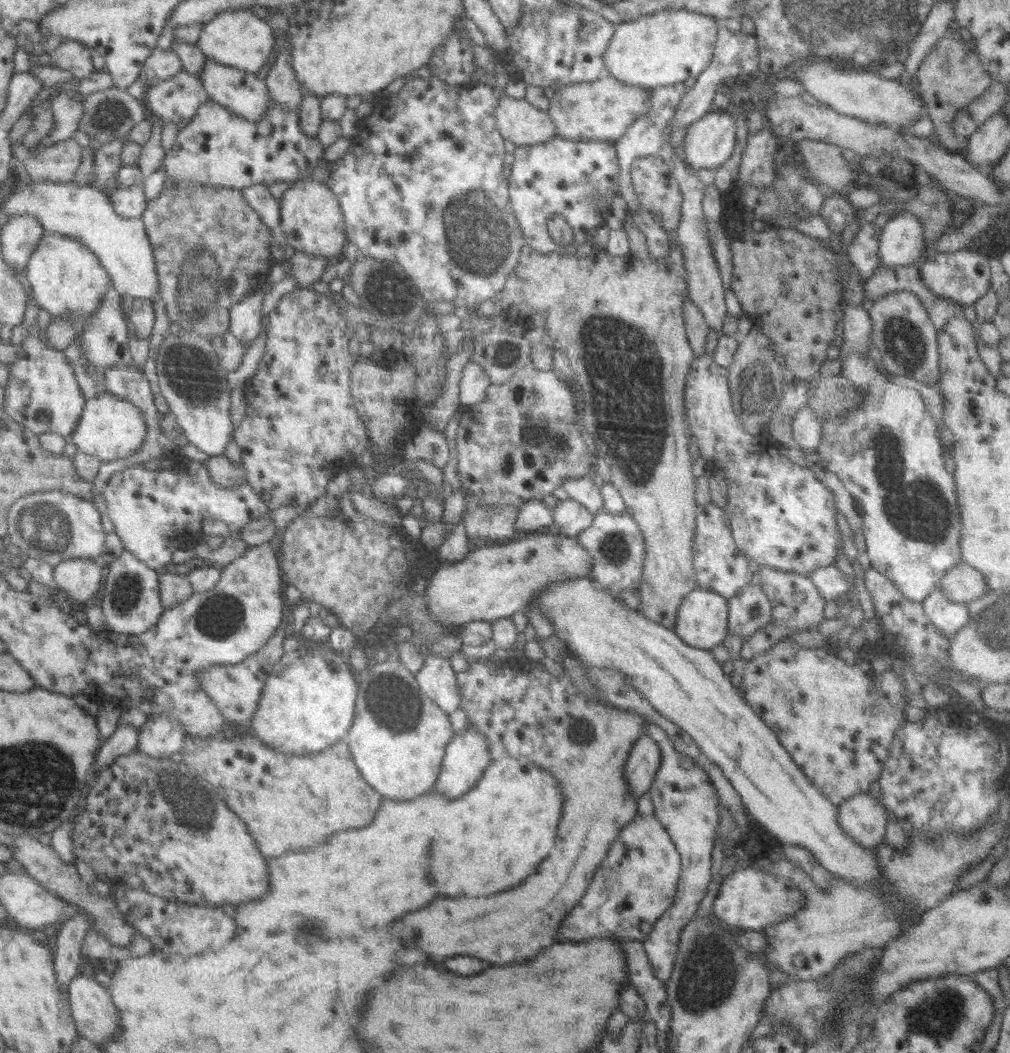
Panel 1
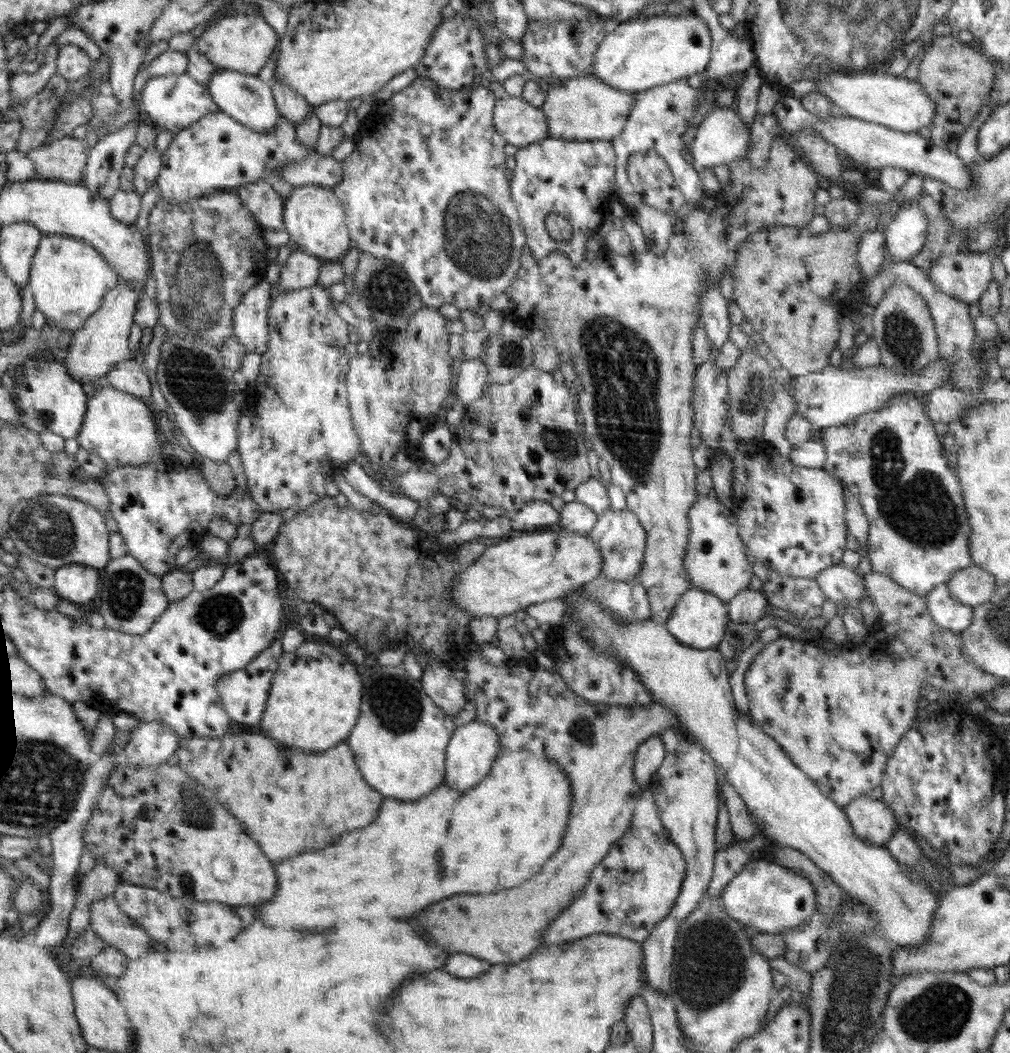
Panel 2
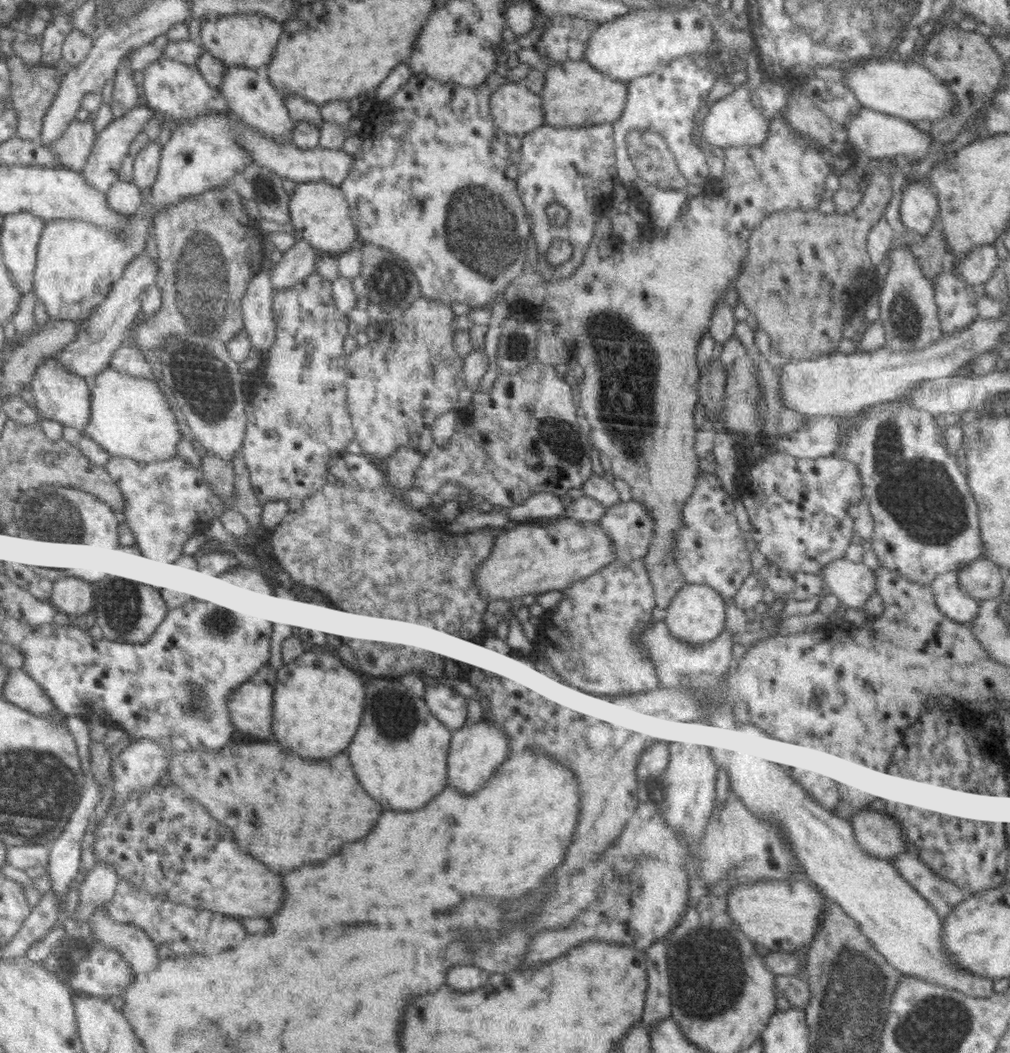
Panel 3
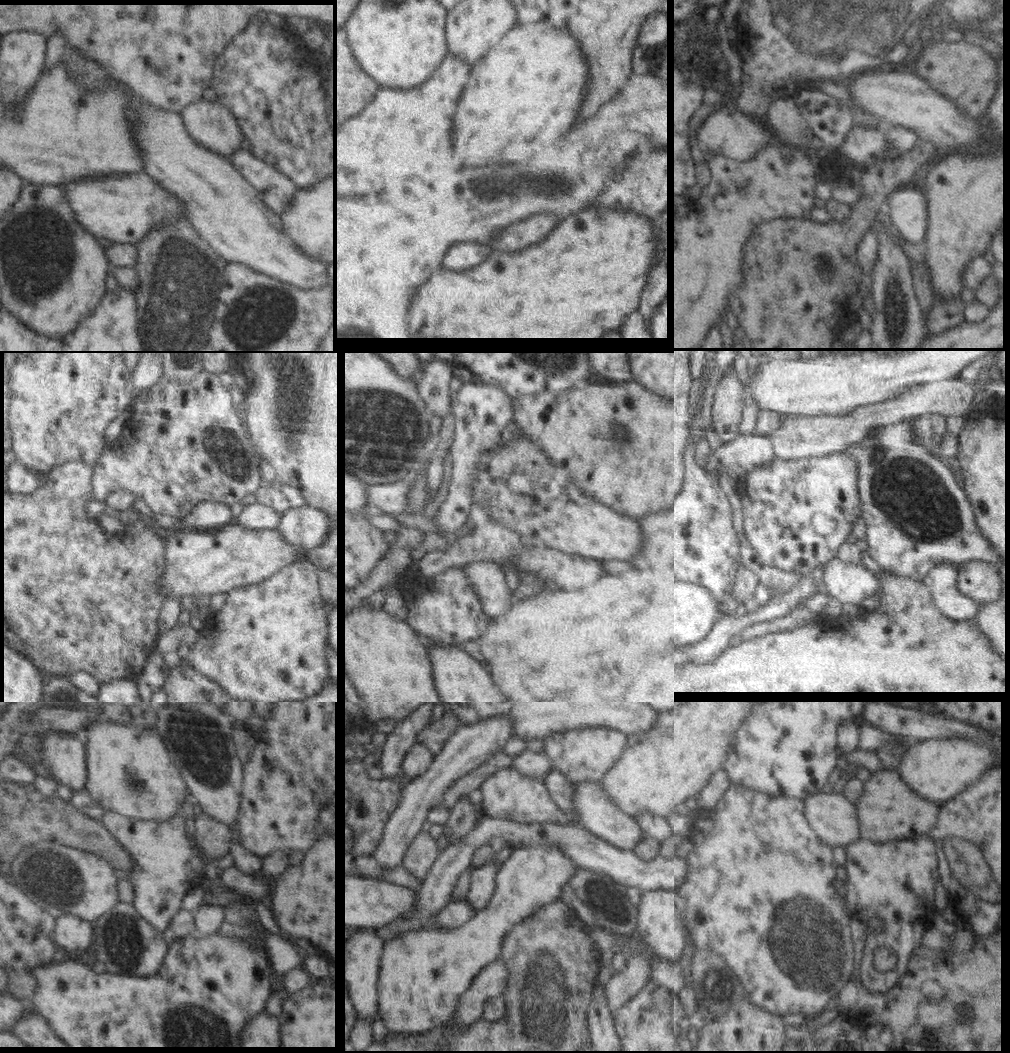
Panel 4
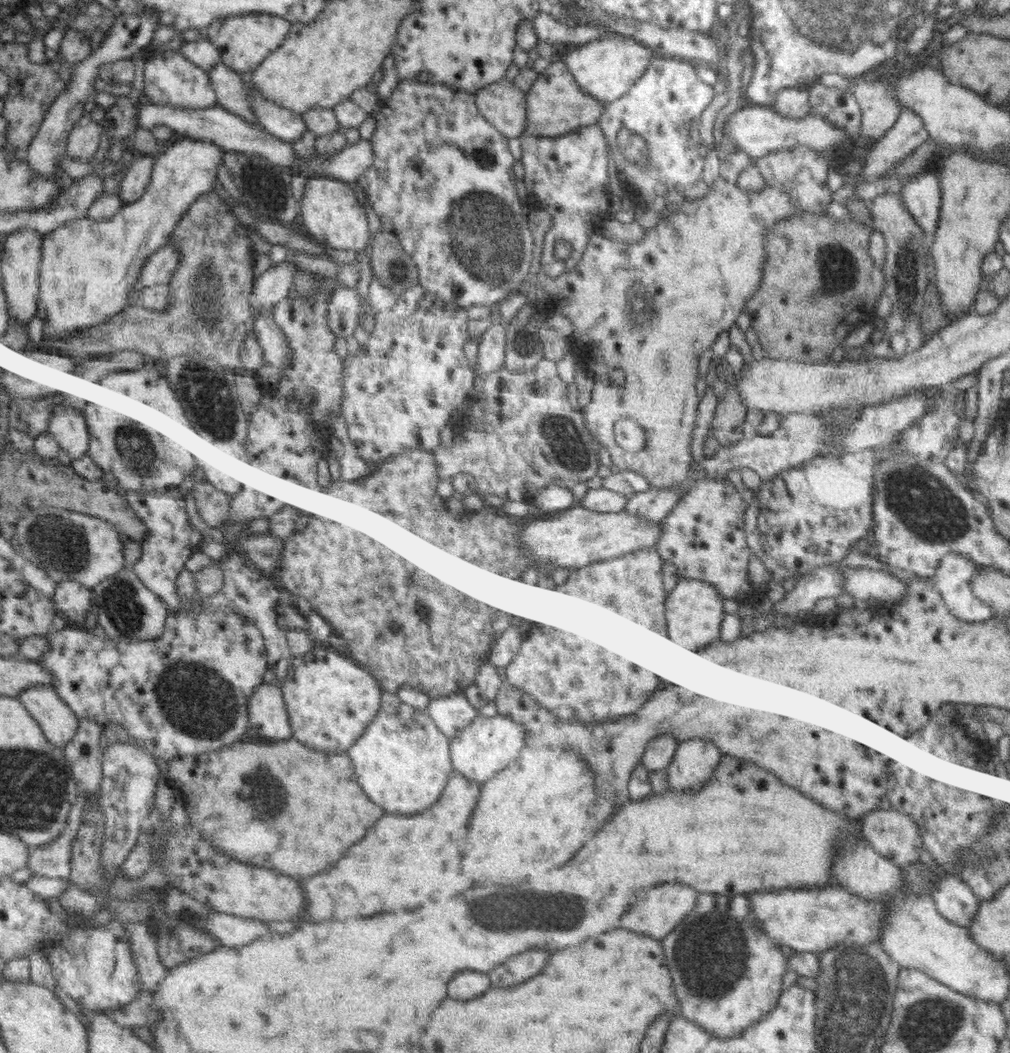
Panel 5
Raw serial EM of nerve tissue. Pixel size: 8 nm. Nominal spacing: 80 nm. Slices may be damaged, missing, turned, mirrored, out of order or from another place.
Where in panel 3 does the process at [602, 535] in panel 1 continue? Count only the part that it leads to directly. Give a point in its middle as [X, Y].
[631, 525]

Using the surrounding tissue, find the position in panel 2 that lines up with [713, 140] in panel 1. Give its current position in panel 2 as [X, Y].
[713, 140]

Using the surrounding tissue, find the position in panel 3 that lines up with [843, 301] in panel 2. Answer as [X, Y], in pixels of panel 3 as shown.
[846, 289]

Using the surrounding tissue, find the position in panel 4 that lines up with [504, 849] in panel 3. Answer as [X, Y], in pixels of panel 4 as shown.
[500, 124]

